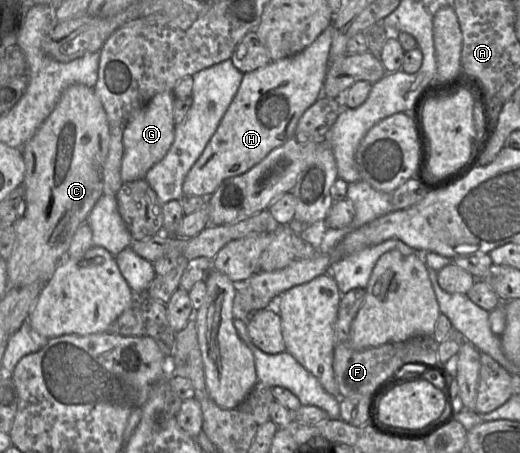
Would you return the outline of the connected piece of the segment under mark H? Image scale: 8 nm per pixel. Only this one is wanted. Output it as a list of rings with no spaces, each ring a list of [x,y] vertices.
[[[329,26],[300,53],[271,61],[261,68],[243,74],[239,89],[221,119],[216,132],[185,177],[182,186],[184,196],[209,197],[224,180],[249,171],[262,161],[270,151],[294,137],[296,126],[303,113],[323,94],[331,44],[332,28]]]

